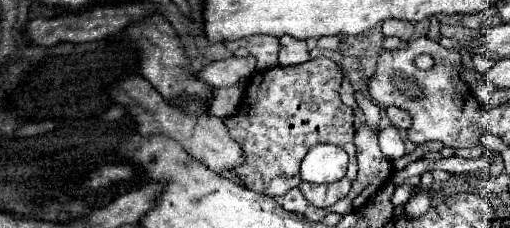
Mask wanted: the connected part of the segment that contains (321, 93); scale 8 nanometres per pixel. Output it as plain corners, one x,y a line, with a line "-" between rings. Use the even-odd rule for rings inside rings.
314,58
295,66
276,66
268,72
256,72
246,84
242,104
236,116
228,116
226,126
234,140
244,148
246,160
234,174
238,174
246,188
266,196
282,196
290,188
300,186
304,198
328,208
348,194
356,180
356,148
354,148
354,112
340,100
342,70
330,58
-
316,144
334,144
350,156
346,176
330,186
308,184
300,180
300,162

